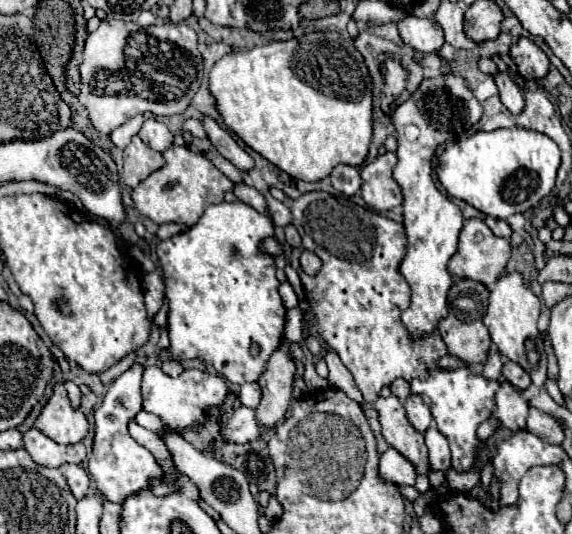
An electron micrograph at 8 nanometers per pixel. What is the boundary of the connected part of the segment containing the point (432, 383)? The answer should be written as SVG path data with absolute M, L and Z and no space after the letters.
M438 367L430 369L430 377L426 381L410 381L412 391L420 391L432 401L432 417L438 425L438 431L446 435L452 451L452 467L458 473L466 473L474 467L478 451L486 449L486 441L478 439L476 429L480 421L486 421L494 411L494 395L500 389L500 381L484 379L482 375L472 373L468 367L460 367L456 371L444 371Z

